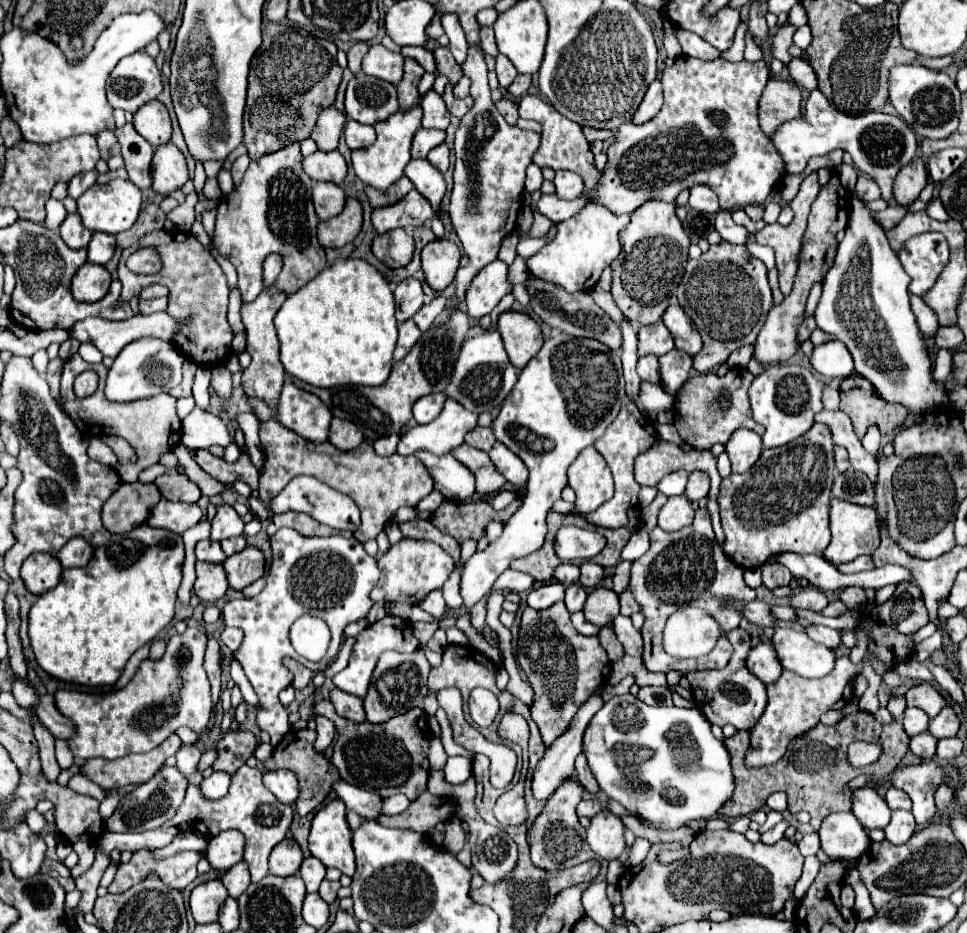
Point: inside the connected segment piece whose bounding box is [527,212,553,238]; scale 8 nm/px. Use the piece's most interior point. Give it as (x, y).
(541, 224)

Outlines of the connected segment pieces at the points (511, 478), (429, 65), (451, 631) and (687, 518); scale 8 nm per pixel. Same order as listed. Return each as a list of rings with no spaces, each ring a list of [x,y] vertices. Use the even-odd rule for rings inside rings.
[[[497,442],[493,446],[493,450],[489,452],[489,458],[497,466],[497,470],[505,476],[505,480],[509,484],[513,484],[517,490],[521,490],[525,486],[527,474],[529,474],[527,466],[507,446],[503,446],[501,442]]]
[[[407,46],[407,48],[401,50],[401,54],[415,58],[415,60],[425,68],[425,72],[435,74],[435,60],[433,60],[433,54],[431,54],[429,50],[425,50],[425,48],[415,48],[415,46]]]
[[[455,626],[447,628],[445,632],[447,632],[447,640],[449,640],[449,644],[457,644],[457,646],[465,646],[465,644],[469,644],[467,636],[465,636],[463,632],[459,632]]]
[[[671,496],[659,510],[659,528],[667,532],[681,530],[693,522],[693,506],[685,496]]]

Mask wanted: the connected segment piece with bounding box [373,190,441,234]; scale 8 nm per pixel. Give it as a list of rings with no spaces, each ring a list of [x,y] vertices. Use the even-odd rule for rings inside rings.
[[[411,190],[407,196],[403,196],[399,202],[391,204],[391,206],[381,206],[381,208],[375,208],[373,210],[373,226],[379,234],[383,232],[389,232],[393,228],[415,228],[415,226],[421,226],[425,222],[431,220],[431,216],[438,216],[441,219],[441,214],[435,214],[431,210],[431,204],[417,192],[417,190]]]

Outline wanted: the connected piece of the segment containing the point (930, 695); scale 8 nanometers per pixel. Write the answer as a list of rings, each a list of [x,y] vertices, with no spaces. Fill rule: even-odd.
[[[929,682],[911,686],[905,694],[905,700],[907,700],[907,706],[917,706],[917,708],[925,710],[929,714],[929,718],[935,718],[937,712],[941,712],[941,708],[947,704],[945,698],[941,696],[941,692]]]

